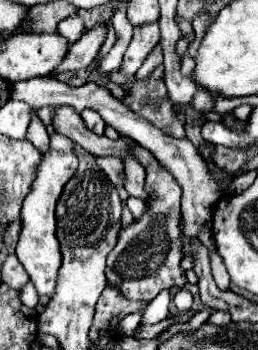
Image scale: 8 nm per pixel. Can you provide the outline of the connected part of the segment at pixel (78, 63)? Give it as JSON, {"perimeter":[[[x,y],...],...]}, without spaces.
{"perimeter":[[[105,21],[95,25],[93,29],[89,29],[77,43],[71,45],[71,49],[67,51],[67,57],[59,63],[59,69],[55,69],[51,73],[51,77],[57,77],[59,73],[65,73],[65,71],[87,69],[95,61],[97,51],[101,47],[101,43],[105,41],[105,35],[107,35]]]}

